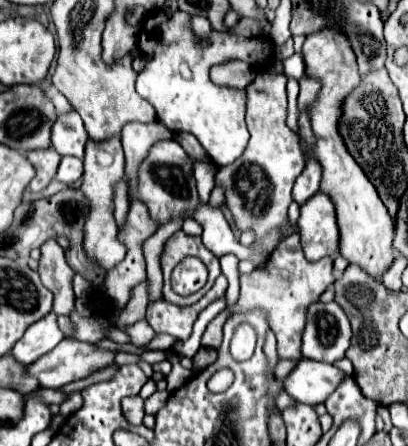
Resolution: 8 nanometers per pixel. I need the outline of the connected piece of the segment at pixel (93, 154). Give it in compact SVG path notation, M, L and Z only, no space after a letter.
M92 139L86 145L86 155L84 155L84 183L82 183L82 193L90 203L90 213L86 217L84 225L84 251L90 259L94 259L104 271L112 269L116 261L124 259L124 245L116 241L118 225L114 221L114 203L112 203L112 193L114 185L124 177L124 151L120 139L108 139L100 143L92 143Z

